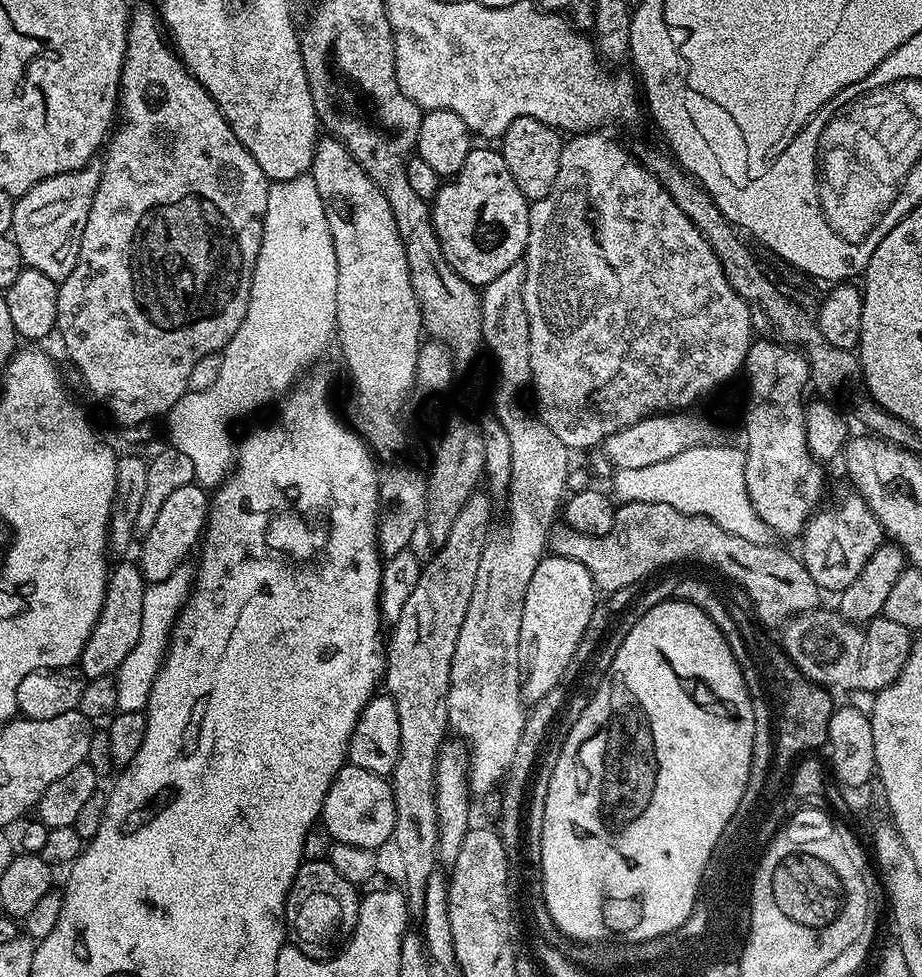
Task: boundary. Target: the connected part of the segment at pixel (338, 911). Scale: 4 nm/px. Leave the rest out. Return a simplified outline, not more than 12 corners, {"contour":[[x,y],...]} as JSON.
{"contour":[[304,860],[284,903],[315,960],[347,944],[362,899],[329,860]]}

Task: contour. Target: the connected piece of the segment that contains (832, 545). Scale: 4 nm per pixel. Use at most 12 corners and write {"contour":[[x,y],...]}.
{"contour":[[855,490],[813,512],[802,559],[821,590],[862,574],[886,533]]}

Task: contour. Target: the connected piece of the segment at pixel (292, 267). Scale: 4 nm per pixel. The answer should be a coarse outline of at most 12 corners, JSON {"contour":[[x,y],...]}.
{"contour":[[311,175],[268,189],[242,326],[167,443],[215,489],[232,424],[333,343],[338,262]]}

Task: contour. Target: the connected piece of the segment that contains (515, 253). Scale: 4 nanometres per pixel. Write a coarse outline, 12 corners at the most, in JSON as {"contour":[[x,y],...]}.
{"contour":[[473,146],[430,201],[473,286],[521,263],[529,200],[503,151]]}

